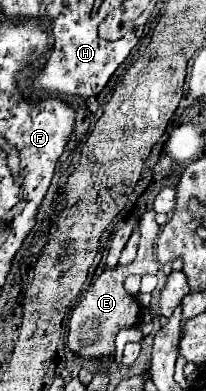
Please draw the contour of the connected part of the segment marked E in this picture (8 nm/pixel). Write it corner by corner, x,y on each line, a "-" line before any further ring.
116,266
112,270
104,270
88,288
86,296
78,302
78,306
72,310
70,316
70,324
68,324
68,348
89,360
97,360
94,358
94,348
100,348
101,356
112,356
115,352
115,341
118,330
128,328
132,324
138,322
138,314
140,314
140,305
126,291
122,282
124,282
124,274
126,266

